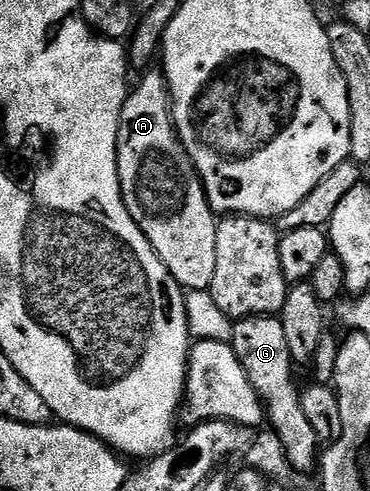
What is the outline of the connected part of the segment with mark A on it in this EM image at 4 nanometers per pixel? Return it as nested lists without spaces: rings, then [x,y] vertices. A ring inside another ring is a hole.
[[[147,69],[140,75],[143,76],[140,77],[139,84],[136,87],[134,84],[127,92],[127,99],[123,103],[121,121],[119,122],[117,169],[119,170],[119,184],[121,185],[123,200],[133,217],[133,221],[137,221],[141,233],[145,233],[145,237],[149,237],[149,245],[153,245],[157,257],[161,257],[161,261],[165,261],[165,269],[169,269],[169,273],[173,273],[173,277],[177,280],[180,287],[187,291],[205,291],[210,288],[213,281],[213,273],[217,269],[217,229],[219,228],[217,212],[209,205],[201,177],[195,171],[195,166],[189,157],[189,153],[184,149],[179,135],[175,132],[175,122],[171,120],[171,94],[167,91],[167,78],[163,76],[162,70],[159,69]]]

